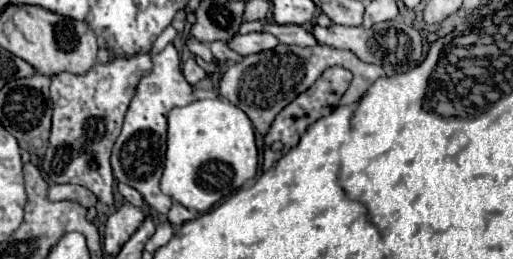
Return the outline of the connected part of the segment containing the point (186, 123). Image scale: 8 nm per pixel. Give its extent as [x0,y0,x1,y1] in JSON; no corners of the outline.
[161,99,259,213]

